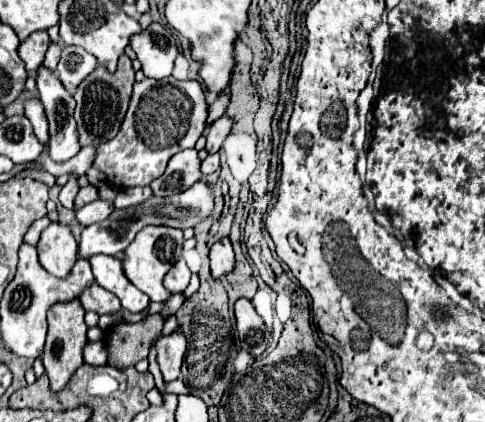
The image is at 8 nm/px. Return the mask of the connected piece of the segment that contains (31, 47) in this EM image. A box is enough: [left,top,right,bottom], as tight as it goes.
[18,31,50,73]

